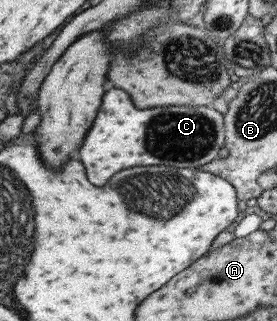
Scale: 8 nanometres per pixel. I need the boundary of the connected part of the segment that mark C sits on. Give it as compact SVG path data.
M112 88L104 94L100 114L78 154L86 166L88 180L104 186L112 174L132 166L164 164L185 169L203 166L218 157L222 146L225 146L224 119L213 106L156 106L138 110L124 90Z

